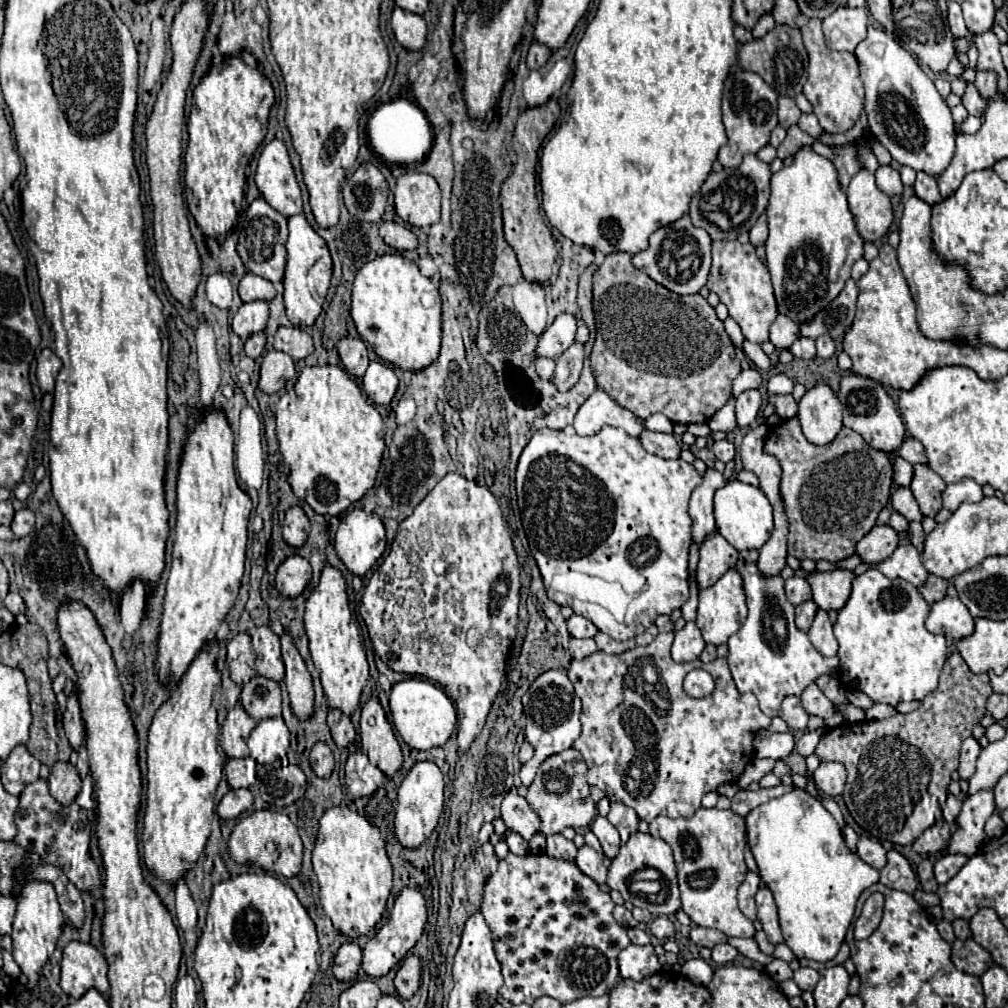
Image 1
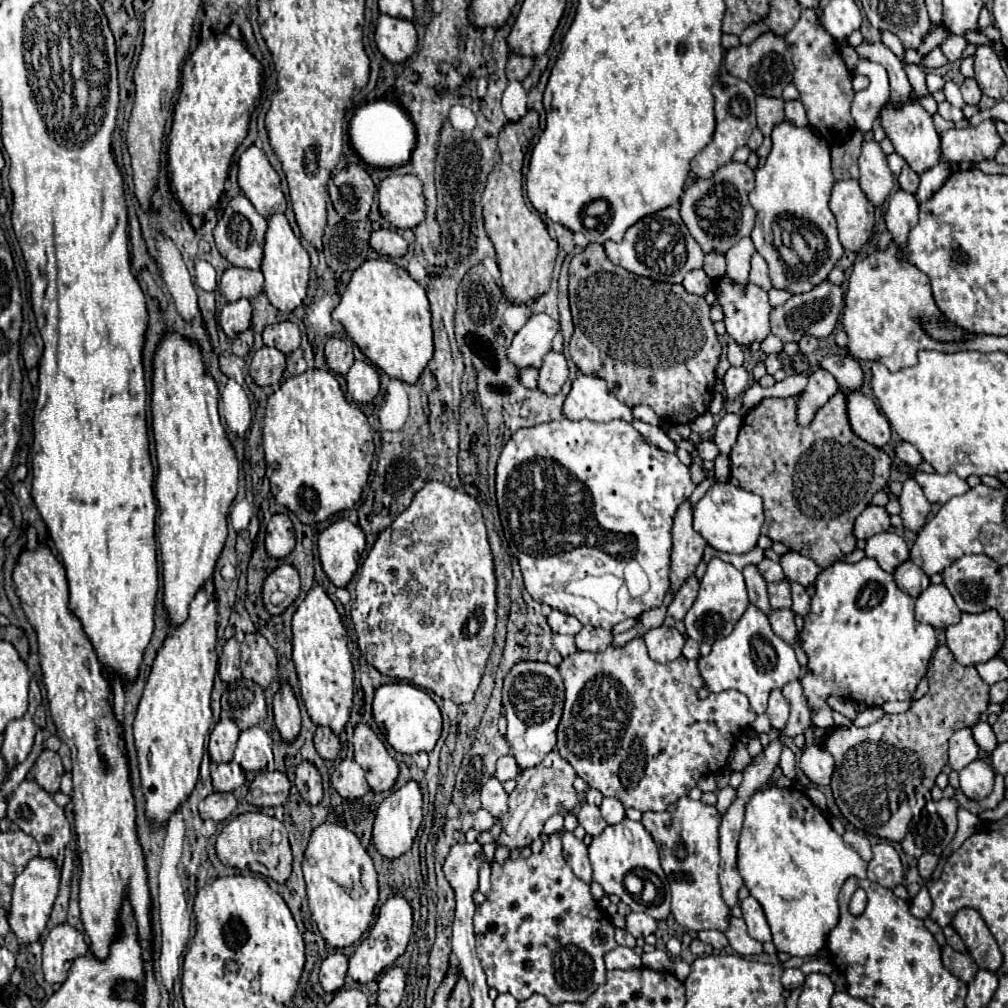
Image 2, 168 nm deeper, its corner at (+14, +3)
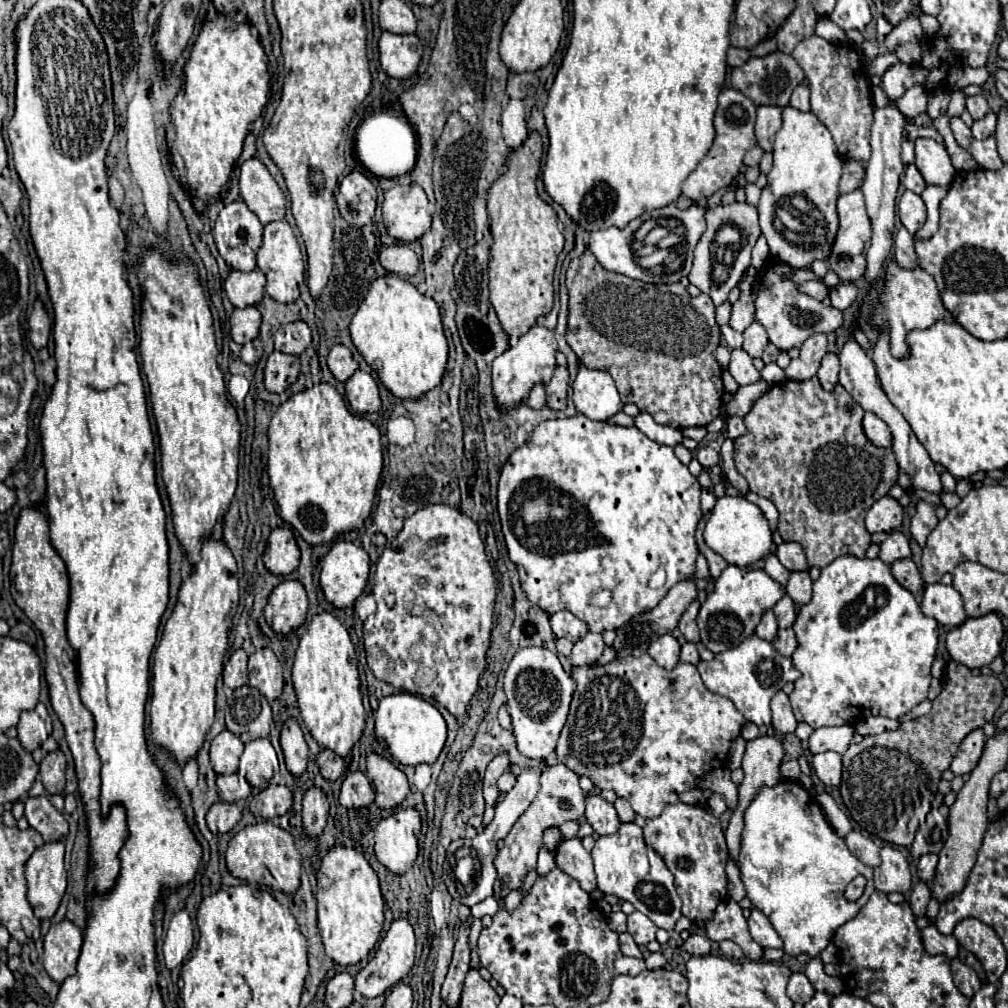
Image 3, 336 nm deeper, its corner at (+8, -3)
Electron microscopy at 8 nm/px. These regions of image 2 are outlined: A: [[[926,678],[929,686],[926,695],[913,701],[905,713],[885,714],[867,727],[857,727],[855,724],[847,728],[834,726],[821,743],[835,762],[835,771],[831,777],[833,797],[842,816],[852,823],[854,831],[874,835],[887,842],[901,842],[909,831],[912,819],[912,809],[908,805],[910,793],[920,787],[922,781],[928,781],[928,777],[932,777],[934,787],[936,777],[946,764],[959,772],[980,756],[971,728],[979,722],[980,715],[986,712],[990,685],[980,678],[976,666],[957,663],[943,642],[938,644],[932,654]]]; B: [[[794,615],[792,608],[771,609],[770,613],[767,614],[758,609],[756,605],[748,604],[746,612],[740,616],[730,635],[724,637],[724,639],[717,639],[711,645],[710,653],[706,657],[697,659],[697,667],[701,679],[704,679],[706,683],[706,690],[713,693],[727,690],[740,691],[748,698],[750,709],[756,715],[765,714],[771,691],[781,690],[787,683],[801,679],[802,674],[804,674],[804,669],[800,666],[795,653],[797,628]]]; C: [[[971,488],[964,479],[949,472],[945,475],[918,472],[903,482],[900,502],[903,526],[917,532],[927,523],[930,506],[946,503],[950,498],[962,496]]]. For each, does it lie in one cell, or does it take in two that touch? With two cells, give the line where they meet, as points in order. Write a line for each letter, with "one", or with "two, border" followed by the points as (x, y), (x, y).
A: two, border (970, 728), (959, 728), (948, 739), (947, 763)
B: two, border (769, 614), (768, 621), (771, 628), (785, 642), (795, 645)
C: two, border (913, 476), (925, 498), (931, 503)

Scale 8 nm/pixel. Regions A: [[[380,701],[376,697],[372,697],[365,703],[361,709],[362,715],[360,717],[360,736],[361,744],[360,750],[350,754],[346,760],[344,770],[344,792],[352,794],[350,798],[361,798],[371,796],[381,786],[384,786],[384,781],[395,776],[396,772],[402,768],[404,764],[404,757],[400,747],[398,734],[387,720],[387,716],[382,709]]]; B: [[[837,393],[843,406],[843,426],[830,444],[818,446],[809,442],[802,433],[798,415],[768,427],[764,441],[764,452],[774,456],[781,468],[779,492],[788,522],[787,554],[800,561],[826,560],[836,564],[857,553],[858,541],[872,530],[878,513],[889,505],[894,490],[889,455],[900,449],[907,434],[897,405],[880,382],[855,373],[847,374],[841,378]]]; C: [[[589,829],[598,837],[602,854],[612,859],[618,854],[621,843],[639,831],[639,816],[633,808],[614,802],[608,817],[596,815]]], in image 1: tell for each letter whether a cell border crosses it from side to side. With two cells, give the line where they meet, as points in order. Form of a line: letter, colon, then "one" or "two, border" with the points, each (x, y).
A: two, border (360, 749), (373, 764), (388, 779)
B: two, border (843, 425), (853, 429), (875, 449), (881, 449), (889, 454)
C: two, border (607, 818), (619, 834), (621, 842)

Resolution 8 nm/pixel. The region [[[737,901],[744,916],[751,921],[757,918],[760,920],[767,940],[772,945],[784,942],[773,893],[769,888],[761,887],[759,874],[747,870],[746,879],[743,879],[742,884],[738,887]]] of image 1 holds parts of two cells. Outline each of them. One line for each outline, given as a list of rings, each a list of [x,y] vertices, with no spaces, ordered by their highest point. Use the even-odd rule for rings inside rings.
[[[747,870],[746,879],[743,879],[742,884],[738,887],[737,901],[740,911],[751,921],[757,919],[755,897],[760,887],[761,879],[759,874]]]
[[[765,886],[760,887],[756,893],[755,903],[757,918],[762,923],[762,928],[766,933],[767,940],[771,942],[772,945],[784,942],[772,891]]]

